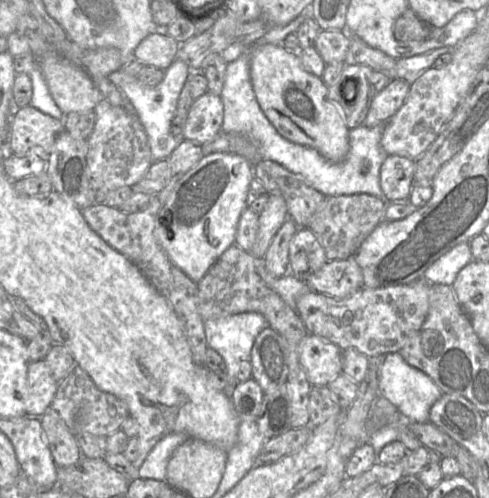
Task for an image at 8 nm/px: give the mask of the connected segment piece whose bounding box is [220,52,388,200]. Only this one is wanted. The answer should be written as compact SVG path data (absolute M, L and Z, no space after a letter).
M249 52L227 64L220 97L224 108L221 132L240 134L250 139L257 145L262 160L279 163L325 196L364 193L385 199L380 185L380 169L388 156L381 145L383 126L360 125L351 128L349 153L341 162L328 161L317 150L285 139L267 119L257 102L250 77Z

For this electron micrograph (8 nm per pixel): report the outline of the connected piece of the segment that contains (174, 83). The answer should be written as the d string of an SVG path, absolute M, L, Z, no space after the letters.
M175 59L174 62L164 71L163 80L156 86L150 87L134 80L118 88L129 100L143 125L149 147L151 150L152 162L165 160L179 145L183 138L176 138L171 134L171 121L176 111L178 98L189 76L189 66L186 62Z

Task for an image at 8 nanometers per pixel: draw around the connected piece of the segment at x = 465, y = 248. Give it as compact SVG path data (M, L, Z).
M463 242L436 260L423 273L423 279L428 283L452 286L459 271L473 260L469 242Z

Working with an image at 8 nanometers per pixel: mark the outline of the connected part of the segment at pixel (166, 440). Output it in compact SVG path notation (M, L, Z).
M170 433L161 438L138 469L138 478L166 481L168 461L174 450L187 439L183 433Z

